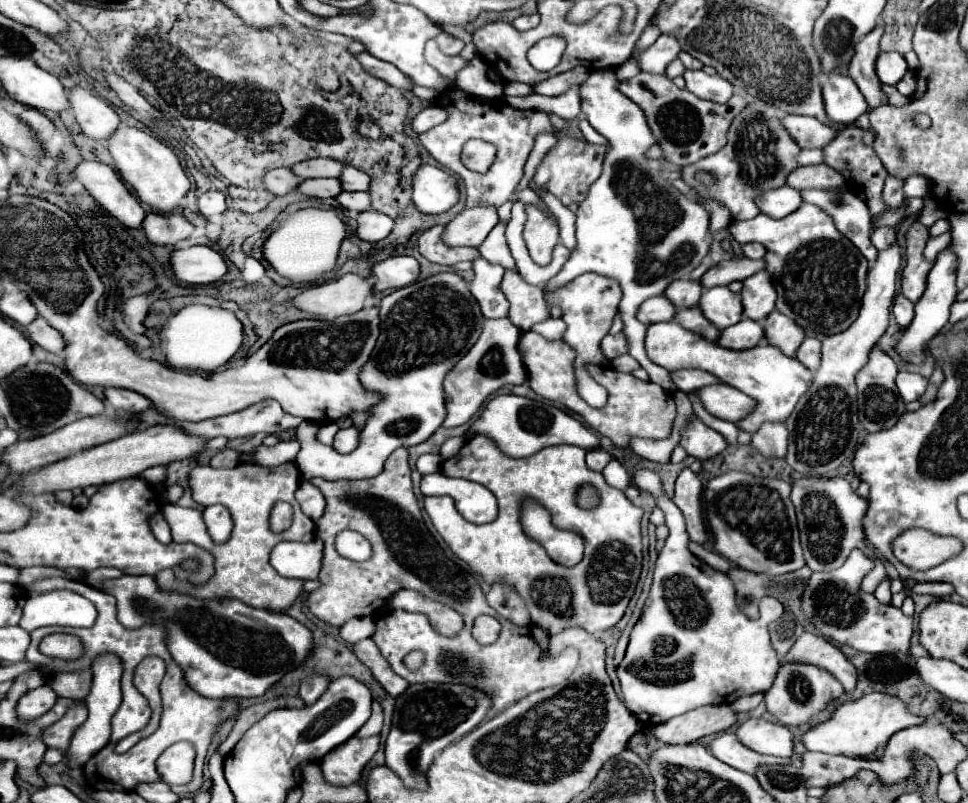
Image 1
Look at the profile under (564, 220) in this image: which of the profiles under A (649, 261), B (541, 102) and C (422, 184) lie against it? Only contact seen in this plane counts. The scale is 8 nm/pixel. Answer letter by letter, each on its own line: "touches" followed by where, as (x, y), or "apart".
A: touches (574, 231)
B: apart
C: apart

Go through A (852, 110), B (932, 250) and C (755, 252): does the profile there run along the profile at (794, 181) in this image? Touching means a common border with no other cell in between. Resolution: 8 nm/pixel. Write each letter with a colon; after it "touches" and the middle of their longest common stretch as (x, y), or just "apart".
A: apart
B: apart
C: apart

